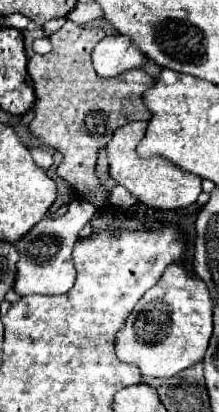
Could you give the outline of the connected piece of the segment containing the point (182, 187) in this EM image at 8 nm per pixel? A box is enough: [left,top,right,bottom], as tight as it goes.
[106,122,202,210]

